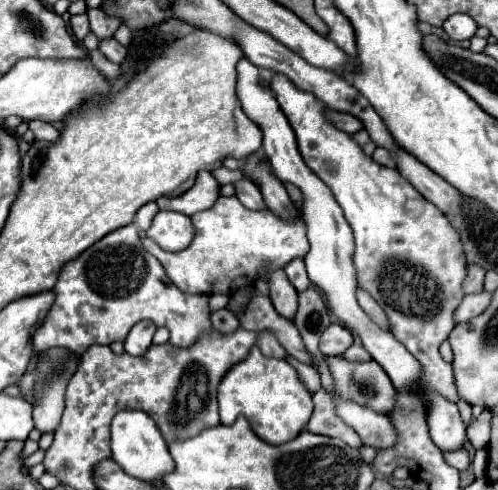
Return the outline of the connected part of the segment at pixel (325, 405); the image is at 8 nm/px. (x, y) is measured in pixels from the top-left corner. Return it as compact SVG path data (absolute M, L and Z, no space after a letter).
M320 388L316 394L314 394L314 414L306 426L306 430L310 432L316 432L316 434L326 434L326 436L336 436L336 438L342 438L346 440L346 444L354 446L356 450L362 444L362 440L356 436L354 428L350 428L348 424L342 424L342 418L336 418L336 406L334 406L334 400L332 396Z

